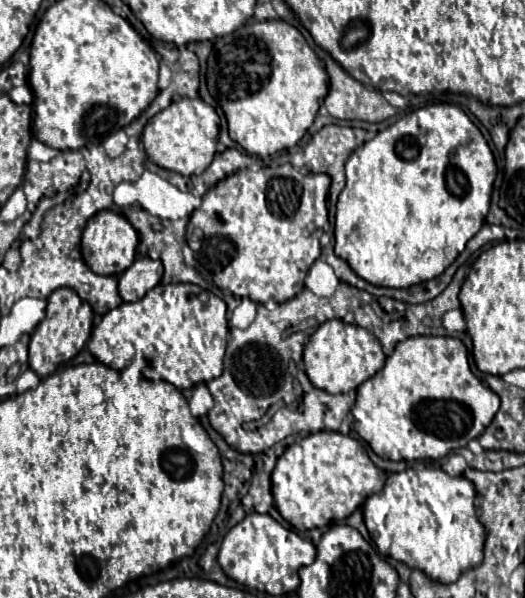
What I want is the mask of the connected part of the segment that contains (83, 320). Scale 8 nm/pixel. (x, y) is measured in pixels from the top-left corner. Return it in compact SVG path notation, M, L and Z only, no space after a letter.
M57 289L47 299L47 315L37 325L29 341L29 367L39 375L47 377L53 373L53 367L73 359L87 343L93 329L93 309L83 301L73 289Z

